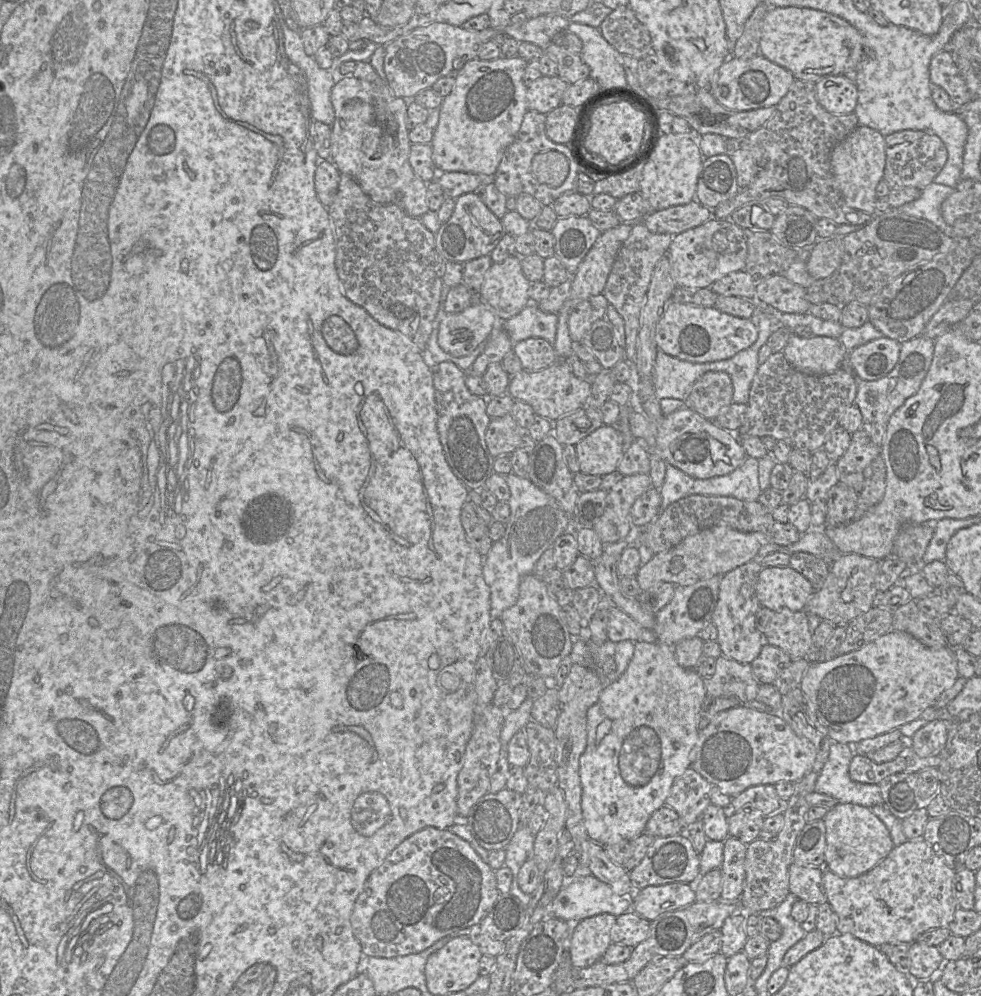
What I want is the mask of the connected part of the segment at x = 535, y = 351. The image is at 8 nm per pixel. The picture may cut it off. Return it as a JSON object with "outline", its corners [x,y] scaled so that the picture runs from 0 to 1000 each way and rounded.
{"outline":[[[541,338],[525,344],[522,352],[530,360],[533,370],[537,372],[555,371],[569,360],[565,346],[549,338]]]}

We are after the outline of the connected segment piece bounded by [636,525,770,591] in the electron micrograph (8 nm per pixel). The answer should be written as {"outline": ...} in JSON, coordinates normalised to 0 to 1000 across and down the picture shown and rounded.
{"outline":[[[729,527],[701,538],[690,548],[670,555],[654,567],[648,577],[652,590],[657,593],[671,584],[682,584],[689,588],[705,587],[728,578],[737,578],[749,570],[772,561],[775,550],[782,544],[782,537],[754,534],[742,527]]]}

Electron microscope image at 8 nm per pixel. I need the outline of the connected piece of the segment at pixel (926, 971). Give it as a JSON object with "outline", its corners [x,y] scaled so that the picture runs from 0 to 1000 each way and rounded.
{"outline":[[[937,946],[927,949],[927,976],[937,984],[950,984],[962,969],[963,963],[956,951]]]}

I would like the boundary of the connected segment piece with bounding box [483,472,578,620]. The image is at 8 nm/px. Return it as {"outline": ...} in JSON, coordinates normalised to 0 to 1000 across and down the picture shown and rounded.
{"outline":[[[524,475],[515,477],[521,498],[518,502],[520,519],[512,540],[502,546],[498,555],[492,559],[492,578],[499,590],[501,622],[511,620],[514,612],[526,606],[529,599],[531,582],[544,574],[550,558],[566,542],[576,534],[587,534],[588,528],[584,520],[579,518],[569,504],[554,494],[537,479],[529,479]]]}

